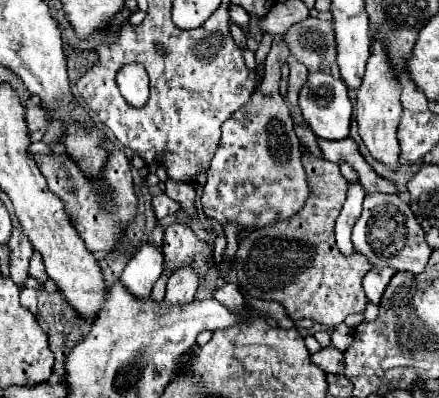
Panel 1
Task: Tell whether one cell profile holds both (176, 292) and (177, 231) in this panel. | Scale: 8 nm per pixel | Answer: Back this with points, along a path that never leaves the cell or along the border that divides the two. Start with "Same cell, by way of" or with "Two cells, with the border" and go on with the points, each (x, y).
Two cells, with the border (172, 273), (178, 270), (180, 266), (183, 266), (183, 263), (189, 263), (197, 269), (200, 280)

